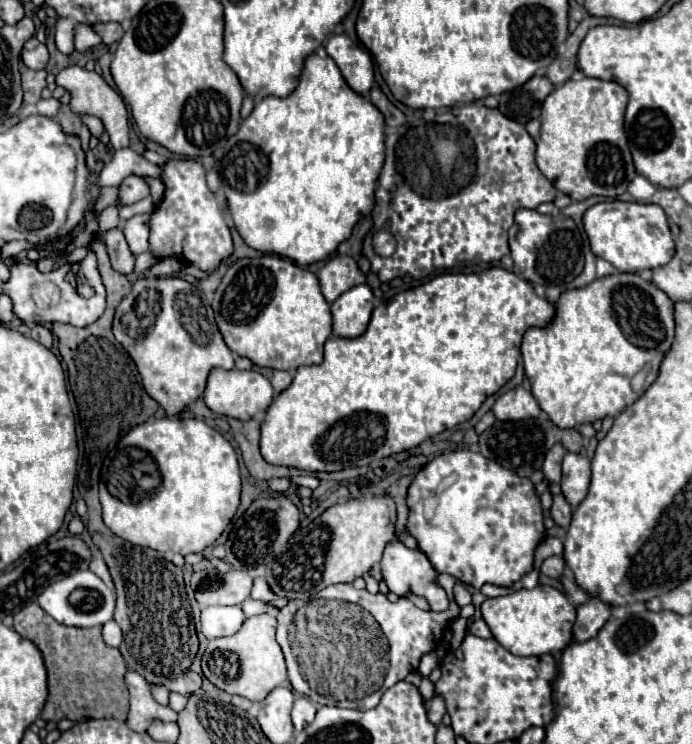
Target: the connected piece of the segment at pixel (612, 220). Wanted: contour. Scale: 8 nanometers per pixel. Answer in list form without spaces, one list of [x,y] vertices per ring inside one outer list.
[[[625,201],[597,203],[585,211],[583,225],[591,243],[591,251],[623,273],[661,267],[669,263],[675,253],[675,243],[667,225],[667,217],[659,205]]]

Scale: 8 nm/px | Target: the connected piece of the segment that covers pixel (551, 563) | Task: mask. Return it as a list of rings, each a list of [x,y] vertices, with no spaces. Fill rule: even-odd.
[[[547,557],[541,565],[541,573],[551,579],[561,579],[565,571],[565,559],[563,557]]]

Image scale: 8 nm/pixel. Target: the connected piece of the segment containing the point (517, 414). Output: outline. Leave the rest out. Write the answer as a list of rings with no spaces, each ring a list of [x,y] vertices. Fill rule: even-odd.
[[[515,387],[503,393],[493,405],[493,415],[499,421],[523,421],[527,417],[539,417],[539,413],[539,403],[525,387]]]

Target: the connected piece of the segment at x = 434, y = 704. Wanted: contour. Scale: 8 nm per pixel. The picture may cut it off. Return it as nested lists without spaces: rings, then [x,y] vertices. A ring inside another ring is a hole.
[[[433,697],[433,699],[429,699],[425,703],[425,707],[427,707],[427,719],[433,725],[439,725],[441,719],[443,719],[443,715],[445,715],[445,703],[443,703],[443,699],[441,697]]]

